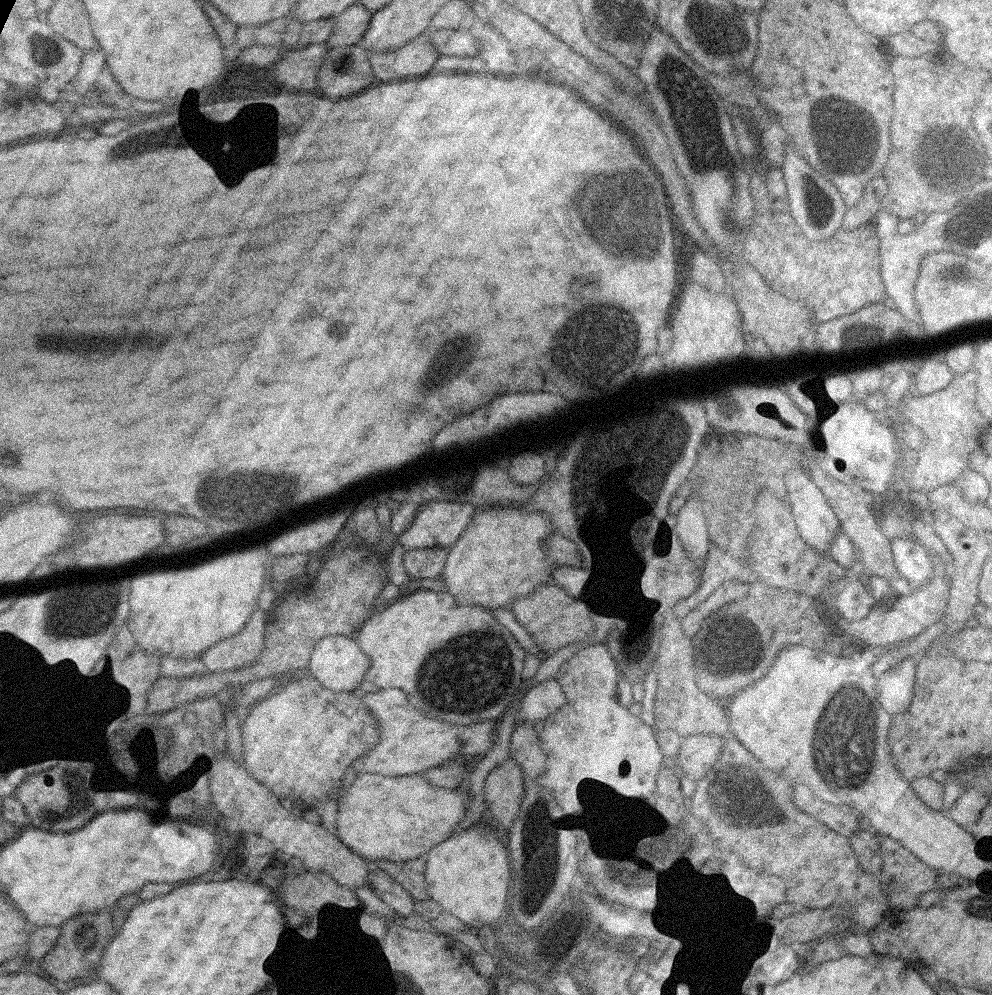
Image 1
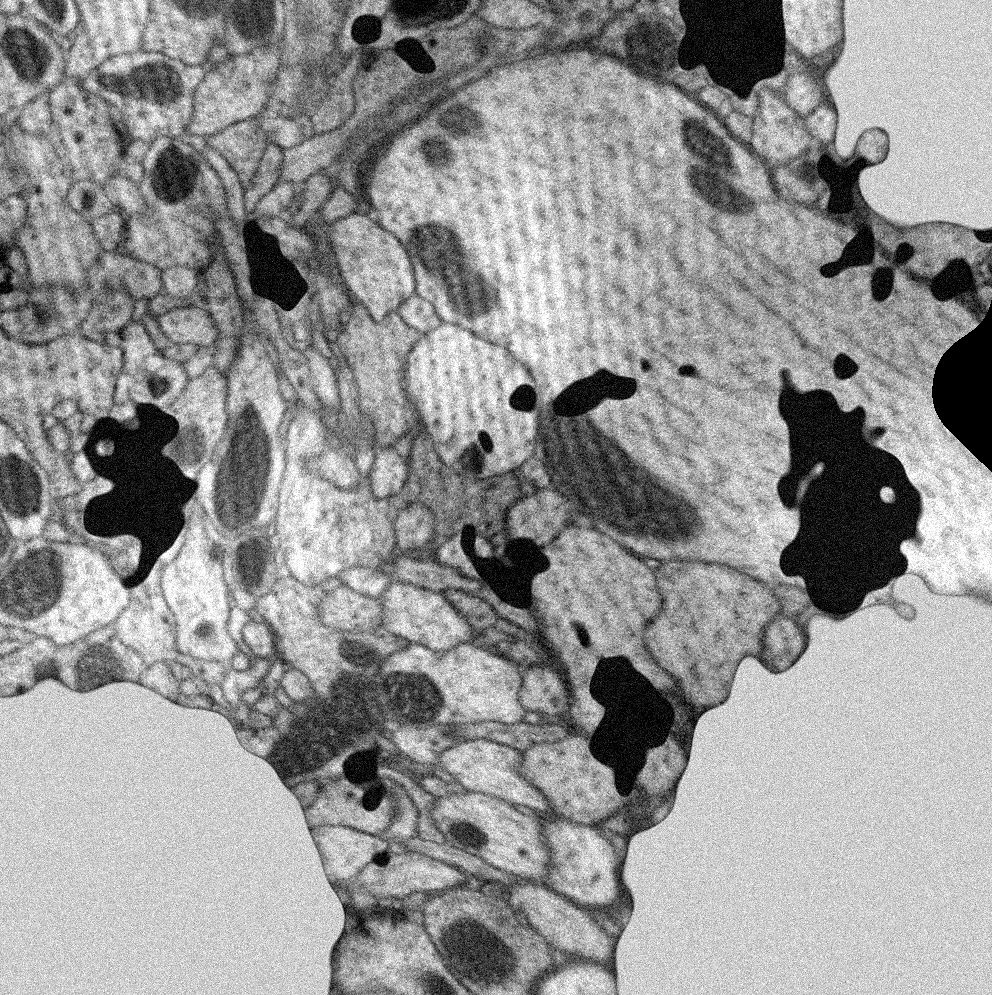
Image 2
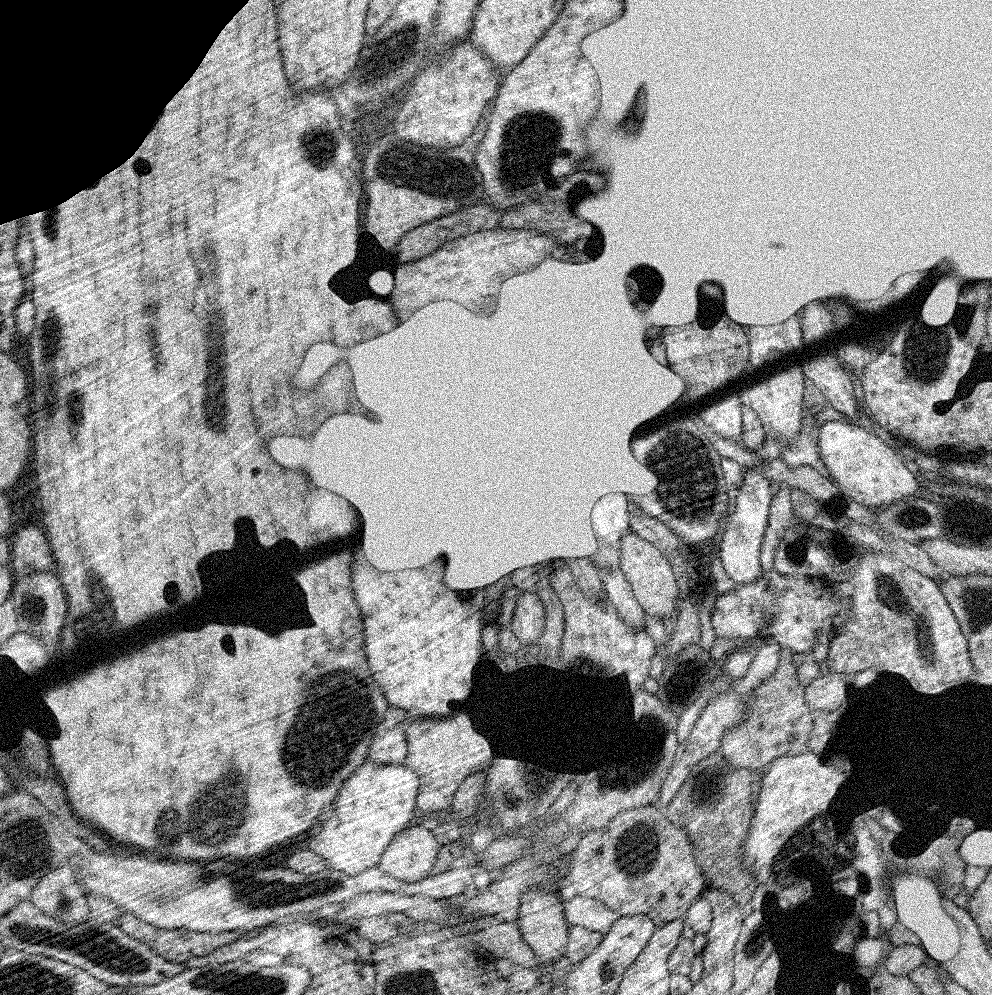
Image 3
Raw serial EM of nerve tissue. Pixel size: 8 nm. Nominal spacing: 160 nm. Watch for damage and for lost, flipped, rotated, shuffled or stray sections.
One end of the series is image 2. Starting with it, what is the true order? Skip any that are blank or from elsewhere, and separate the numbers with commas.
2, 3, 1

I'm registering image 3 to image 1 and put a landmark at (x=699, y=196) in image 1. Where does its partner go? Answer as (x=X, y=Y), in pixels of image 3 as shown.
(x=214, y=878)

